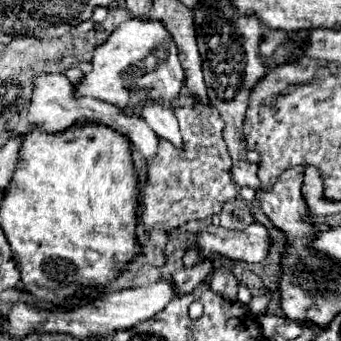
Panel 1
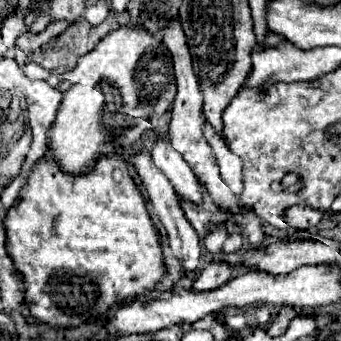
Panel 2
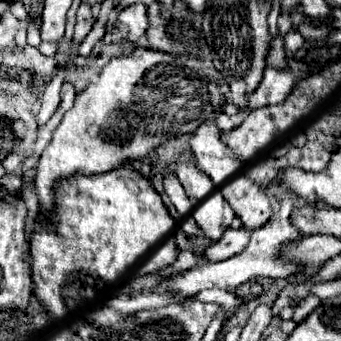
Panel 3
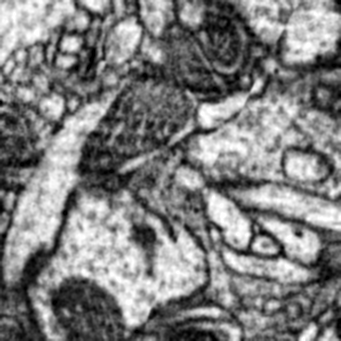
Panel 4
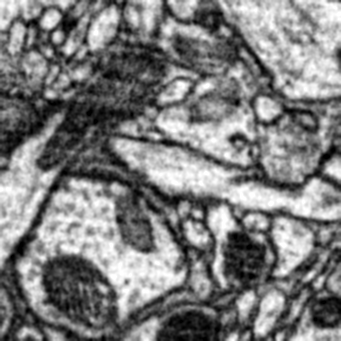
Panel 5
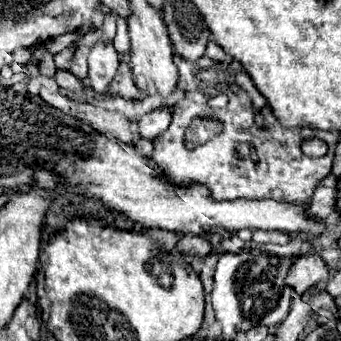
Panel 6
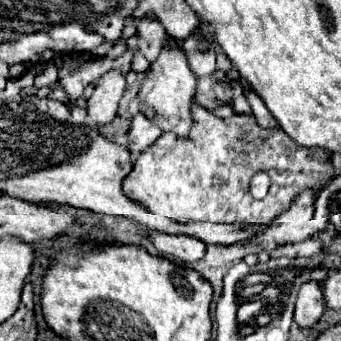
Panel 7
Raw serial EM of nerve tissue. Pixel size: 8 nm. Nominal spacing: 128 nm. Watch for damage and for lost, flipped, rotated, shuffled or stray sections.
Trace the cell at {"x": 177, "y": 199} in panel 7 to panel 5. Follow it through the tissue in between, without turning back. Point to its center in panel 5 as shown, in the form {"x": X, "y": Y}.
{"x": 211, "y": 119}

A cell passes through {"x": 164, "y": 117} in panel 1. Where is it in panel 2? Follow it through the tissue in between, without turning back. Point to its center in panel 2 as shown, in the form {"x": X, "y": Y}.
{"x": 168, "y": 159}

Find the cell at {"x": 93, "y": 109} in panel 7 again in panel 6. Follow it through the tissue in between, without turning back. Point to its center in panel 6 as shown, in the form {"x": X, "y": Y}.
{"x": 103, "y": 61}

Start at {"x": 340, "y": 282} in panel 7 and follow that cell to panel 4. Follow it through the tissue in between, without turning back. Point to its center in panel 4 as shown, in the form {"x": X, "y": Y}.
{"x": 299, "y": 242}

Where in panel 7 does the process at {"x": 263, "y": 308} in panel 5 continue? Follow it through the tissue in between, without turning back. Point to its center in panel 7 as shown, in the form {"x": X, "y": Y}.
{"x": 311, "y": 305}

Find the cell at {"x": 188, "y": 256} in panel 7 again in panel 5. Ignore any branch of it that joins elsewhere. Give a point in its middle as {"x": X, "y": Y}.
{"x": 196, "y": 233}

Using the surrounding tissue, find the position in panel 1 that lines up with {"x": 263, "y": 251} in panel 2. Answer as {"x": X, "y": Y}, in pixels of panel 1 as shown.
{"x": 264, "y": 231}

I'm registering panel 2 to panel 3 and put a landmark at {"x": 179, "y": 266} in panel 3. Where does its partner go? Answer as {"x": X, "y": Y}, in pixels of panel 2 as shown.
{"x": 185, "y": 290}

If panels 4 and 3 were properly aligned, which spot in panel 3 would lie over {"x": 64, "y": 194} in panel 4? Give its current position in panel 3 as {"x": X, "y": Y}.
{"x": 77, "y": 185}

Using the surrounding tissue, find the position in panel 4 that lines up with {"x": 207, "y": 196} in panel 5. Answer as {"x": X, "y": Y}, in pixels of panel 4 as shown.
{"x": 232, "y": 212}

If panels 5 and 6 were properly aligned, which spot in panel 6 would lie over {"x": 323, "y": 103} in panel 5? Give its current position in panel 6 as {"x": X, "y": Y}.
{"x": 326, "y": 127}

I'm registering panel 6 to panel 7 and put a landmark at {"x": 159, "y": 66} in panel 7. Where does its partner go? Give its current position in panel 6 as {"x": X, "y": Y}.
{"x": 146, "y": 56}

